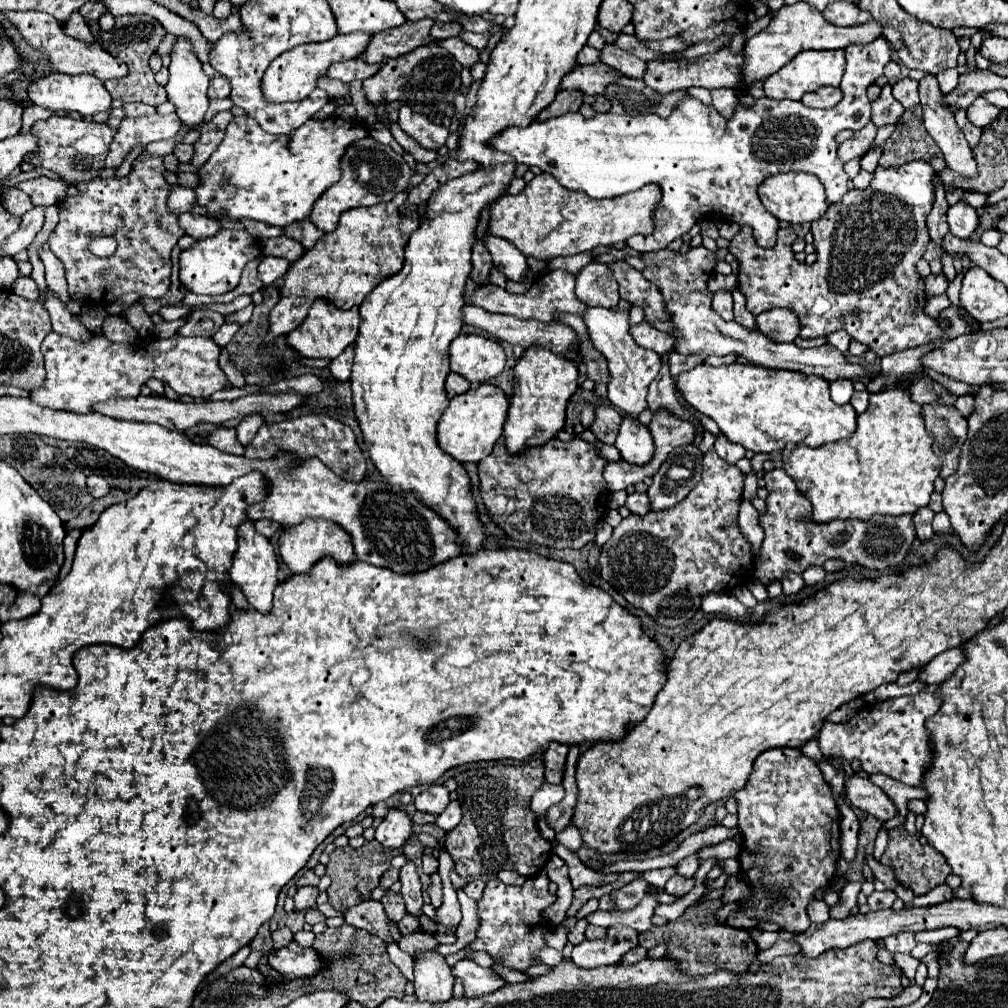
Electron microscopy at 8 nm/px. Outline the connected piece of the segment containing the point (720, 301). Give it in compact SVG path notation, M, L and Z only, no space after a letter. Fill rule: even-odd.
M719 290L713 294L713 308L723 320L733 320L733 298L729 290Z

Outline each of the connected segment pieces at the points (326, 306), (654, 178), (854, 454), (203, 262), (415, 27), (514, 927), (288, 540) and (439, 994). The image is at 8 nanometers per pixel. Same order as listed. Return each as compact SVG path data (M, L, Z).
M317 298L307 314L307 318L303 320L303 324L287 334L287 342L301 354L307 358L329 358L333 360L335 356L339 356L349 344L355 342L357 332L359 332L359 308L351 308L351 310L341 310L335 304L331 304L329 300Z
M879 36L867 44L851 44L845 48L845 76L841 80L843 98L837 106L829 110L807 108L801 102L791 100L773 100L773 98L757 98L755 104L745 106L737 104L731 120L721 116L713 106L703 104L701 100L687 96L683 98L671 112L669 118L661 118L659 114L637 114L637 116L615 116L613 112L597 112L593 118L583 118L579 112L567 112L563 116L549 118L545 122L531 122L527 128L509 126L503 132L495 134L489 142L493 150L505 152L515 158L519 164L537 166L543 172L549 172L557 178L557 182L569 190L581 190L591 198L615 198L627 194L631 190L639 190L645 184L659 184L663 198L655 212L655 232L648 236L635 235L627 240L637 252L651 252L667 248L669 242L687 234L697 220L727 220L737 222L741 226L749 226L759 246L771 248L775 244L777 230L781 222L763 206L759 200L757 188L761 182L775 174L785 172L807 172L815 174L821 184L825 186L829 204L839 202L847 188L847 174L843 170L841 160L837 158L837 142L835 136L841 130L860 130L871 118L871 102L865 94L867 86L873 84L881 74L883 68L891 62L891 48L889 42Z
M891 388L871 396L869 408L857 416L857 430L851 438L829 442L821 448L787 444L783 450L783 470L795 480L799 492L811 502L811 520L817 524L847 518L869 520L875 514L915 514L919 508L929 504L929 496L933 494L933 482L941 470L941 460L933 454L931 444L933 440L927 434L921 418L921 406L909 398L907 390Z
M223 230L219 236L197 240L191 248L183 250L179 256L179 280L193 294L219 296L237 288L241 270L249 260L257 256L257 240L245 230Z
M423 18L417 22L405 22L403 26L383 30L375 36L371 36L365 52L359 56L367 64L377 64L383 58L397 58L403 56L417 46L423 46L431 42L429 28L433 26L431 18Z
M539 872L523 886L505 886L501 880L489 880L487 888L483 890L481 900L477 902L477 914L479 914L479 930L477 940L471 942L469 950L483 950L489 956L493 956L495 964L507 966L517 972L525 972L533 964L541 964L537 960L537 954L541 948L547 946L543 934L545 928L549 928L547 920L543 918L543 910L555 902L555 896L549 892L549 878L547 872Z
M307 520L307 524L299 524L299 528L285 528L279 538L279 552L293 574L311 572L313 566L325 556L331 556L341 566L355 562L351 538L341 528L335 528L335 524L327 524L327 520Z
M433 952L417 954L415 964L415 996L419 1002L447 1002L453 998L451 968L445 958Z

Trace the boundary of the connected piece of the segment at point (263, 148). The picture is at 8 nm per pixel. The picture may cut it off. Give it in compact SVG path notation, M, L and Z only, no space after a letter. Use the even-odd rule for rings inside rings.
M251 116L233 118L225 130L223 142L197 172L201 182L197 188L193 188L197 194L197 204L203 206L211 218L231 220L231 222L249 218L283 228L291 222L303 220L309 216L315 200L325 192L325 188L329 188L339 180L341 176L339 158L345 152L345 148L365 134L367 132L359 122L343 120L337 116L325 120L307 120L293 134L283 134L283 136L267 134Z

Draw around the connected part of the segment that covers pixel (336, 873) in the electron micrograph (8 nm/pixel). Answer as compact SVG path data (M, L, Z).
M377 840L365 842L361 848L351 848L351 846L343 846L343 848L335 848L329 856L327 862L327 876L331 878L331 886L327 888L329 894L329 904L335 910L345 912L351 906L361 904L363 900L371 898L371 890L379 886L379 876L389 870L389 860L397 854L401 854L403 848L397 850L389 850L383 844L379 844Z

